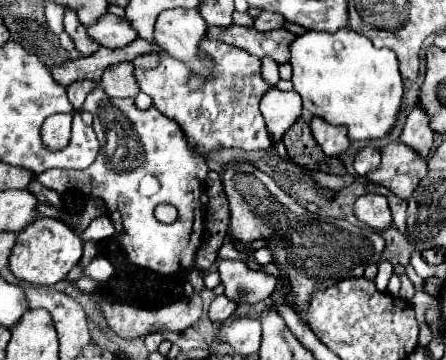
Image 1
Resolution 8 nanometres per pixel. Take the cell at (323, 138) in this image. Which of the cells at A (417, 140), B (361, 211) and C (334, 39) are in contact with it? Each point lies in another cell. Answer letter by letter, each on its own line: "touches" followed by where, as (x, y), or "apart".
A: apart
B: apart
C: touches (335, 124)

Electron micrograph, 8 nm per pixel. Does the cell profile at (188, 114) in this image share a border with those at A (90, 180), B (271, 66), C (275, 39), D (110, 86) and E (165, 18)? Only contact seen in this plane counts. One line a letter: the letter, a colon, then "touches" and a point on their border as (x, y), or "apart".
A: touches (180, 129)
B: touches (262, 76)
C: touches (234, 46)
D: touches (136, 80)
E: touches (190, 68)

